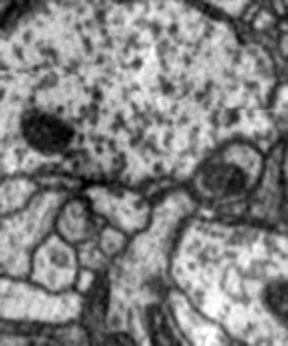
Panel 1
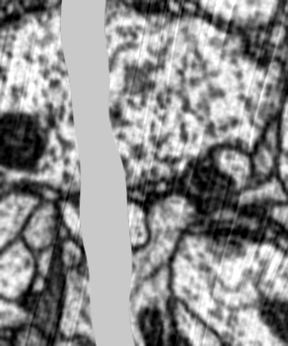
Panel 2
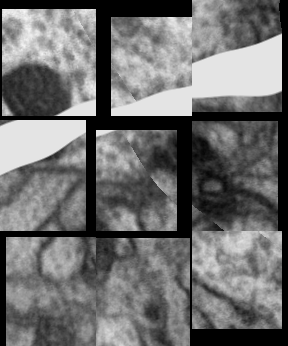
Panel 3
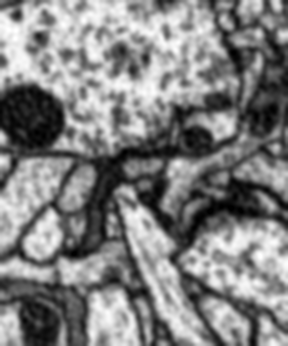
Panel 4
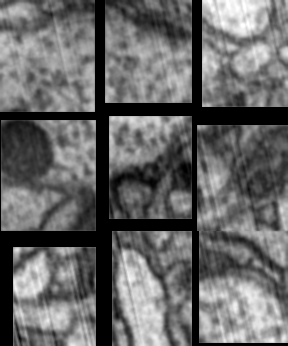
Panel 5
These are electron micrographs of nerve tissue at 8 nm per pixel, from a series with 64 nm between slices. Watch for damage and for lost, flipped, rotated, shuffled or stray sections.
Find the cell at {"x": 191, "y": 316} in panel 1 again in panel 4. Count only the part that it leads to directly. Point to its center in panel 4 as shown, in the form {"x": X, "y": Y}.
{"x": 235, "y": 331}

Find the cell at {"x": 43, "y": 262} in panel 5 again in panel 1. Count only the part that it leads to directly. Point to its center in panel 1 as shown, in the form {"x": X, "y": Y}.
{"x": 54, "y": 266}

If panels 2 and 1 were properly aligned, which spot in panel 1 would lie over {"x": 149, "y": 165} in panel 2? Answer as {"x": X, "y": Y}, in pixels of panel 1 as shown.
{"x": 153, "y": 158}

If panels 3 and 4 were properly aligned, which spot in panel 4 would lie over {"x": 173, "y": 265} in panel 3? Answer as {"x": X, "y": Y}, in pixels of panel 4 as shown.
{"x": 162, "y": 243}

